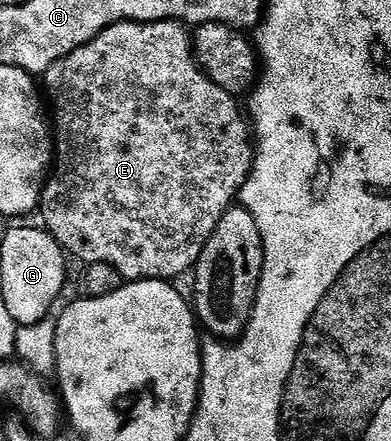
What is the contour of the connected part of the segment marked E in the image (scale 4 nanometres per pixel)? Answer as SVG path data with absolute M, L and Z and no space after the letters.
M162 19L156 23L114 23L111 27L107 27L97 37L93 37L91 41L85 45L81 45L73 53L66 55L61 61L57 61L50 69L45 72L45 80L47 79L47 87L45 83L45 95L49 100L49 107L55 110L55 119L53 115L53 170L50 172L49 178L43 184L43 195L39 198L38 210L43 211L42 226L49 234L55 238L63 247L64 252L68 256L80 259L80 264L88 263L104 263L105 265L113 265L113 269L117 269L117 273L121 273L124 280L134 281L136 279L166 279L168 281L178 280L178 275L183 275L194 268L196 261L201 257L201 253L205 249L205 245L209 241L209 237L213 233L213 229L217 225L217 221L221 221L221 217L226 213L227 208L236 202L239 190L242 189L247 174L251 171L253 162L253 135L249 130L248 120L239 112L236 96L230 95L228 91L223 91L217 85L213 85L213 81L209 81L209 77L203 72L203 68L195 62L195 53L193 50L193 35L184 24L174 19Z

